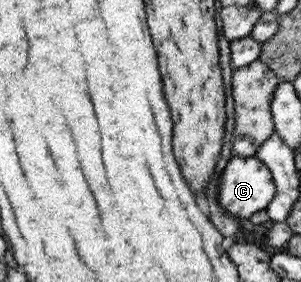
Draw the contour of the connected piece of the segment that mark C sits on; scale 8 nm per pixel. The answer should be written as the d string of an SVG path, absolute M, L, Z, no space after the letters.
M254 156L230 158L222 173L220 173L220 185L217 189L217 200L220 208L224 212L236 216L241 222L248 222L250 215L256 211L266 209L268 202L274 196L275 185L271 178L271 173Z

